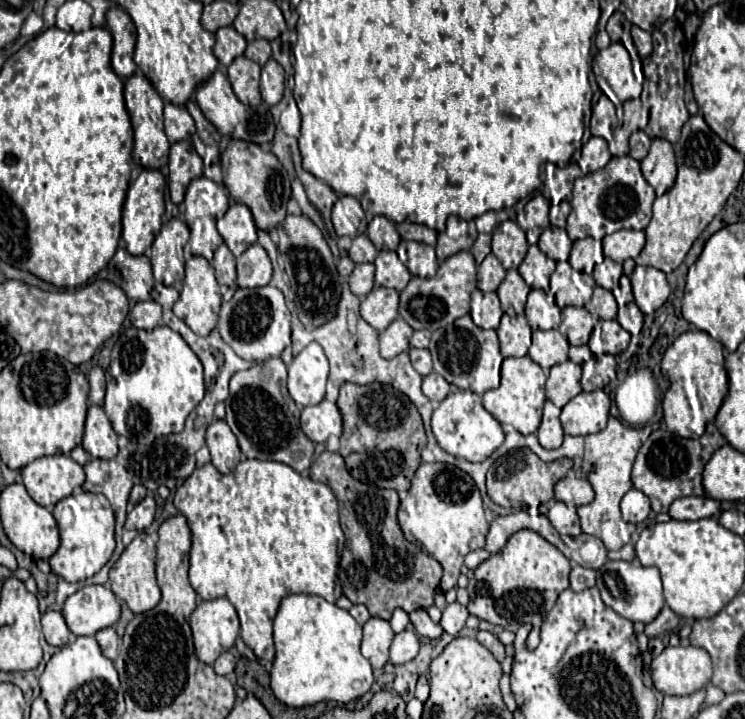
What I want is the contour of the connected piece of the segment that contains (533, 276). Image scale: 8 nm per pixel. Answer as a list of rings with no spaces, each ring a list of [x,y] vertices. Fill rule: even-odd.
[[[530,245],[522,265],[518,267],[522,279],[530,285],[531,288],[539,288],[548,291],[550,288],[550,276],[554,271],[556,263],[552,259],[548,259],[538,245]]]

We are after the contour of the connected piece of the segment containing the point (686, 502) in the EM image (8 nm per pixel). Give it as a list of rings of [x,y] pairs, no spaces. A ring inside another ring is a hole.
[[[690,495],[690,497],[676,499],[670,505],[668,515],[676,521],[698,521],[698,519],[704,519],[704,517],[712,517],[718,511],[720,511],[720,503],[716,499]]]

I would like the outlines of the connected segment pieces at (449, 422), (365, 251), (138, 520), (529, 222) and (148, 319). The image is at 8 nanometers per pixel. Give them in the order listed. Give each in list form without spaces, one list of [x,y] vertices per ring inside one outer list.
[[[474,391],[450,393],[432,413],[432,431],[438,445],[446,453],[462,457],[466,461],[484,461],[504,443],[504,431],[500,423],[482,407],[482,397]]]
[[[362,233],[362,235],[358,235],[358,237],[352,239],[352,247],[350,247],[348,255],[350,255],[350,259],[354,263],[372,263],[376,259],[378,251],[374,249],[372,241],[368,239],[368,235]]]
[[[146,495],[146,497],[128,513],[126,529],[144,531],[146,527],[152,525],[154,515],[156,515],[156,499],[154,499],[154,495]]]
[[[534,195],[522,212],[516,217],[516,222],[525,231],[528,243],[538,243],[540,233],[550,225],[548,221],[548,201],[544,195]]]
[[[138,301],[130,311],[130,321],[138,329],[154,329],[162,319],[162,307],[156,301]]]

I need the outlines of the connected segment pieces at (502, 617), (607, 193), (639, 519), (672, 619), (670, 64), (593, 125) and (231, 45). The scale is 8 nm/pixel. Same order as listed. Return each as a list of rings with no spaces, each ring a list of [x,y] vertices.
[[[516,531],[498,555],[490,555],[472,571],[468,581],[468,613],[502,627],[532,623],[534,617],[540,617],[542,621],[554,607],[558,595],[568,589],[568,573],[570,561],[556,547],[552,547],[552,543],[536,531]]]
[[[630,155],[612,157],[608,167],[574,181],[572,213],[566,225],[566,231],[570,233],[568,237],[572,241],[584,237],[602,239],[604,235],[610,235],[620,229],[644,229],[650,223],[654,199],[654,189],[642,177],[640,163]]]
[[[630,489],[624,497],[622,497],[622,503],[620,503],[620,509],[622,509],[622,517],[628,521],[628,523],[634,523],[634,525],[642,525],[648,521],[650,517],[650,501],[648,497],[638,491],[638,489]]]
[[[664,605],[664,609],[658,613],[658,617],[646,625],[644,633],[648,637],[658,637],[662,633],[672,633],[678,625],[680,625],[680,617],[668,605]]]
[[[656,41],[654,51],[650,57],[642,61],[644,77],[650,89],[650,123],[646,133],[650,139],[666,139],[676,143],[680,137],[680,129],[690,117],[688,109],[684,107],[684,65],[682,65],[682,41]]]
[[[602,95],[592,108],[589,125],[591,134],[610,142],[613,139],[613,132],[617,125],[615,106],[605,95]]]
[[[222,27],[216,31],[214,55],[218,57],[222,67],[228,67],[236,57],[240,57],[246,49],[246,39],[234,27]]]

